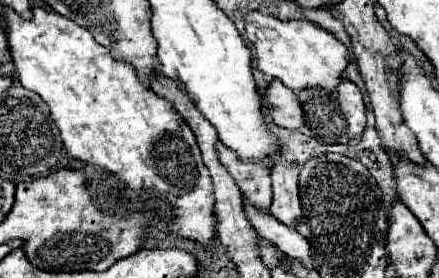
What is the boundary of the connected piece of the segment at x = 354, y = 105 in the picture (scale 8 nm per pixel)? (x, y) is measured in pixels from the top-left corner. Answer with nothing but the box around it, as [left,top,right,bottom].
[298,80,366,146]

